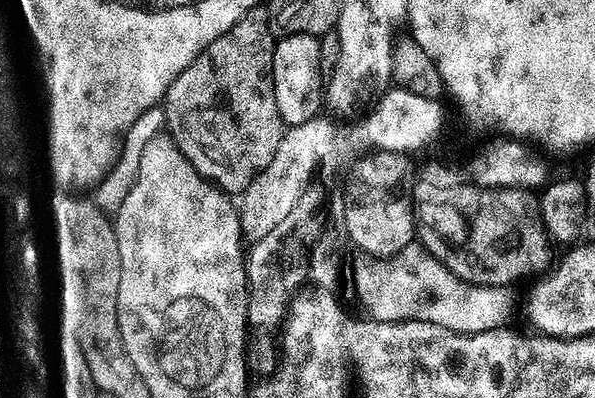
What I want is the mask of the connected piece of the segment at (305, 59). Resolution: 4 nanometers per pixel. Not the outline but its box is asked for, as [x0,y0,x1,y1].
[273,33,325,127]

